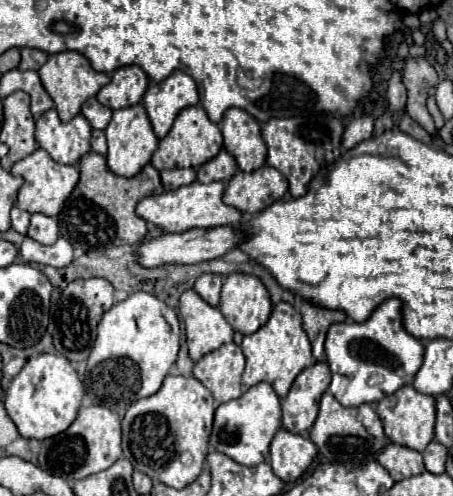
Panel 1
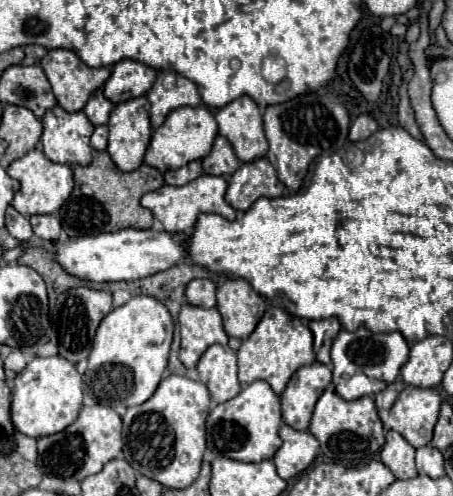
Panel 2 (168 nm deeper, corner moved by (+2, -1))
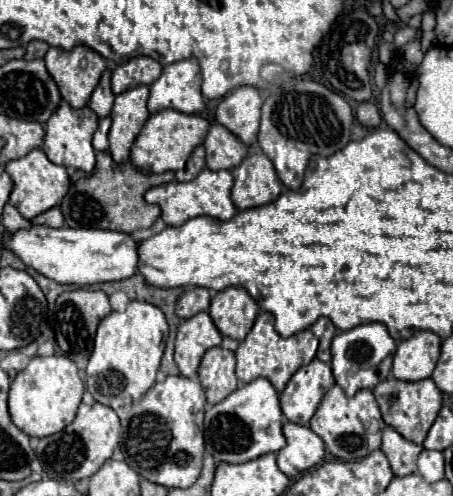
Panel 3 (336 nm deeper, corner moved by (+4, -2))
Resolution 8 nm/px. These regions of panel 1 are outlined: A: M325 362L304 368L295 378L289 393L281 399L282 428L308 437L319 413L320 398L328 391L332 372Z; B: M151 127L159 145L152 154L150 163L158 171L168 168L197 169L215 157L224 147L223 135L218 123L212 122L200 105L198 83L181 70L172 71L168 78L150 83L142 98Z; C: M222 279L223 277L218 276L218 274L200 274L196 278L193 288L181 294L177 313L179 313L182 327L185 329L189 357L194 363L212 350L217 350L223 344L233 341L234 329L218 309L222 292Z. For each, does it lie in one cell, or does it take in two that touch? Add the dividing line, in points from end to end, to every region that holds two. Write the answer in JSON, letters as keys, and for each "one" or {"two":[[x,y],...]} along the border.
{"A":"one","B":{"two":[[199,105],[194,104],[184,107],[174,118],[167,132],[159,138]]},"C":{"two":[[192,289],[210,305],[217,307]]}}

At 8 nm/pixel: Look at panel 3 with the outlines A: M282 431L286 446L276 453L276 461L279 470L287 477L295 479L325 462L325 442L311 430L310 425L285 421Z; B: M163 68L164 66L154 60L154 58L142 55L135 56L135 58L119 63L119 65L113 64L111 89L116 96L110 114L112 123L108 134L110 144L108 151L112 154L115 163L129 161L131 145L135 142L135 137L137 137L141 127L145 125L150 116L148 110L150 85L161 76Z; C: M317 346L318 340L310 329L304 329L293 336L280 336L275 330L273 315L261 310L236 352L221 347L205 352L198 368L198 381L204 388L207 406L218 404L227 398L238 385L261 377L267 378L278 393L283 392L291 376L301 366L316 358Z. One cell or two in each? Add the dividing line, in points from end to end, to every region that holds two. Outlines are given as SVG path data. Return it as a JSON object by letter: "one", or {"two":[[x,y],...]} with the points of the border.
{"A":"one","B":{"two":[[149,86],[145,84],[137,85],[124,89],[116,95]]},"C":{"two":[[234,353],[235,375],[241,383]]}}

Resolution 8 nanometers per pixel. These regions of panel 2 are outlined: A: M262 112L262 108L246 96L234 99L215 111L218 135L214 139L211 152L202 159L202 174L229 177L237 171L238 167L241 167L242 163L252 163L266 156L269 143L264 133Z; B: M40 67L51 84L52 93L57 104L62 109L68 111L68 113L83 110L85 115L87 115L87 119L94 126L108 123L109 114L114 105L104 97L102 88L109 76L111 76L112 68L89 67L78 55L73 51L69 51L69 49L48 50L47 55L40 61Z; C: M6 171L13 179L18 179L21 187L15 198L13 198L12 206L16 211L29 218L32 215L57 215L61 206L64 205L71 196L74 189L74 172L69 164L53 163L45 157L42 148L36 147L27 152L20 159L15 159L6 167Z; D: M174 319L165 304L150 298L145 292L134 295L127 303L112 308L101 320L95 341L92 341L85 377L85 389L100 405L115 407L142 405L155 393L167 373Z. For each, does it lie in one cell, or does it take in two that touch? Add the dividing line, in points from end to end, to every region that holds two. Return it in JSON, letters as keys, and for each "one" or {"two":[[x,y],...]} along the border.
{"A":{"two":[[218,135],[222,135],[228,141],[234,150],[234,154],[242,162]]},"B":{"two":[[101,88],[98,88],[86,100],[84,107],[81,109]]},"C":"one","D":"one"}

